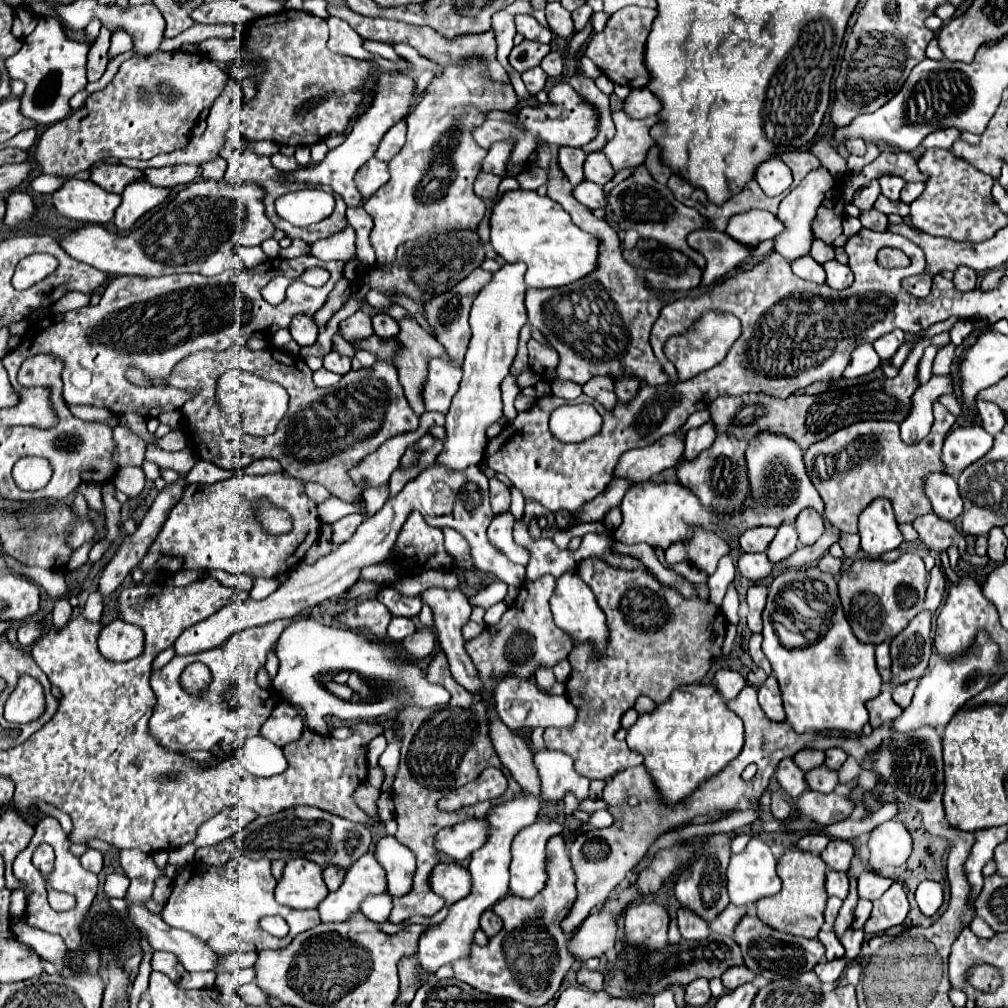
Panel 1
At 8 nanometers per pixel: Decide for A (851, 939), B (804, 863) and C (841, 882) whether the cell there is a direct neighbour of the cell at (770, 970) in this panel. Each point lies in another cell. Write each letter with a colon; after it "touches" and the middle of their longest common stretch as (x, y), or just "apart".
A: apart
B: touches (781, 931)
C: apart

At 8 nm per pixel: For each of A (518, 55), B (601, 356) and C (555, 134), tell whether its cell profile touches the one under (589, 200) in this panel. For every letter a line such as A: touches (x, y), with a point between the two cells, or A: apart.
A: apart
B: touches (577, 199)
C: apart

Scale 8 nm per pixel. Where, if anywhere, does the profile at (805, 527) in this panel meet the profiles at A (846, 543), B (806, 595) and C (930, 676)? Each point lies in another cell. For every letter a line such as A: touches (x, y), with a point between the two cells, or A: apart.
A: apart
B: apart
C: apart

